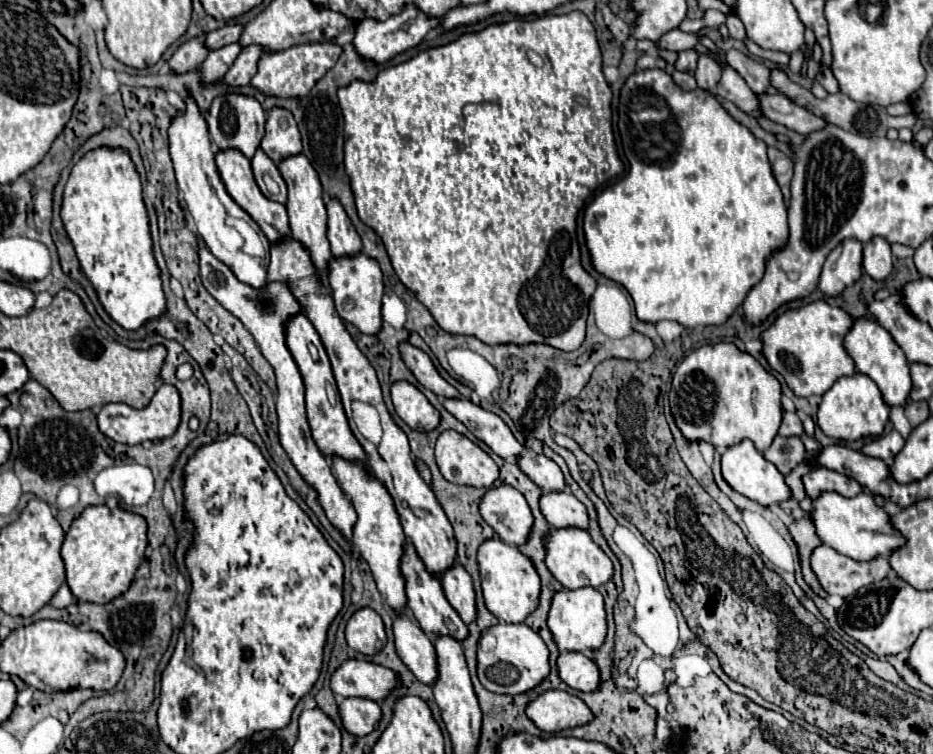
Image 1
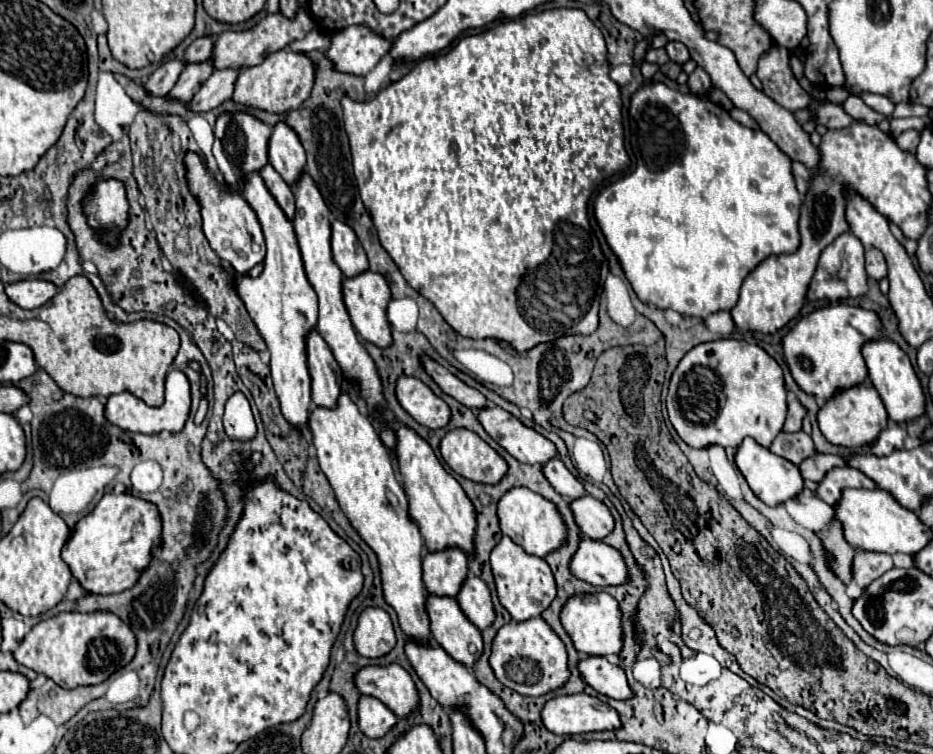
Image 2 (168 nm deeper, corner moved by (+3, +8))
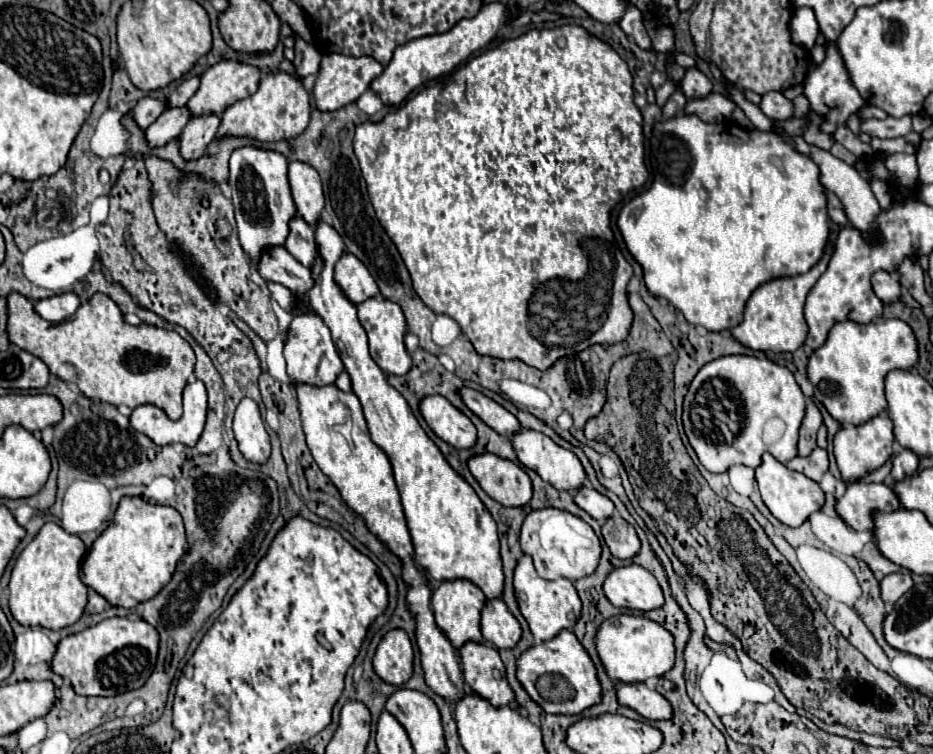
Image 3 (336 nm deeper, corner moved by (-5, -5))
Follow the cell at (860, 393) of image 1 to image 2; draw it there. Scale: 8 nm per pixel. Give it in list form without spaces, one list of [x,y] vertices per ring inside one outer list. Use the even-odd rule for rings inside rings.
[[[866,383],[838,393],[818,413],[820,431],[828,439],[828,443],[838,445],[838,447],[848,447],[848,449],[872,445],[878,433],[886,427],[886,423],[888,423],[888,415],[886,415],[886,409],[878,391]]]

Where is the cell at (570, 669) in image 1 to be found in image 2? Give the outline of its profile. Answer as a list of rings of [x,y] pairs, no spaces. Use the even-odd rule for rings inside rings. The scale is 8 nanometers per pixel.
[[[586,657],[580,661],[580,673],[598,693],[612,699],[632,699],[634,693],[628,685],[626,673],[620,665],[608,663],[604,657]]]

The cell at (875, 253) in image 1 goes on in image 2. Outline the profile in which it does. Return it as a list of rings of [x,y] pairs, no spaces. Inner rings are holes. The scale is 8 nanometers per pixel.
[[[878,249],[866,251],[866,273],[868,273],[868,277],[872,277],[876,281],[886,277],[886,261],[884,261],[882,251],[878,251]]]

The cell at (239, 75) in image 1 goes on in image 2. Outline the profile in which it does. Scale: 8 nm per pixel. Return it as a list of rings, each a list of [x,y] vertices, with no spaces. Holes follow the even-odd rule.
[[[236,69],[214,71],[204,81],[204,85],[194,95],[194,99],[188,103],[188,109],[194,113],[204,113],[204,111],[212,111],[212,109],[220,107],[224,101],[230,99],[230,95],[234,91],[236,77],[238,77]]]

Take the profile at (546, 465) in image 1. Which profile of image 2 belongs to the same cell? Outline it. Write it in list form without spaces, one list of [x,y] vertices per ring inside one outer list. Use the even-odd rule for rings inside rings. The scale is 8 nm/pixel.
[[[552,459],[550,463],[546,463],[544,467],[544,475],[546,479],[552,483],[552,487],[566,499],[574,501],[582,495],[586,495],[584,485],[566,469],[566,465],[560,459]]]

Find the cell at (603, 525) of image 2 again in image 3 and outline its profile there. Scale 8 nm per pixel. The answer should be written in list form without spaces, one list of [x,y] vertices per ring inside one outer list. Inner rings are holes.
[[[620,514],[610,516],[610,520],[602,524],[602,538],[610,548],[612,556],[622,560],[632,558],[640,550],[640,540],[634,528],[626,520],[622,520]]]

